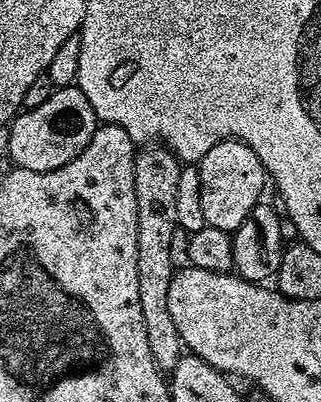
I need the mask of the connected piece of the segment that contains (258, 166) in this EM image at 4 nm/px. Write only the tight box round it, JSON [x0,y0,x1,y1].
[197,140,268,233]

